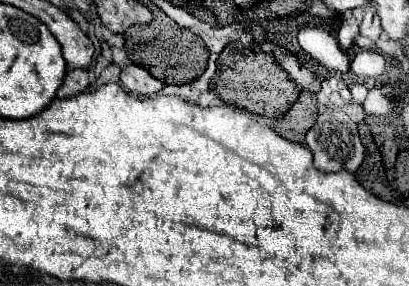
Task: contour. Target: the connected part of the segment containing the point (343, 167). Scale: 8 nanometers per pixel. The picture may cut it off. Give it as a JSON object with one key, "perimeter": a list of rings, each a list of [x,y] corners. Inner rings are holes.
{"perimeter":[[[344,111],[318,115],[314,127],[306,133],[306,143],[314,153],[314,167],[320,171],[350,171],[354,173],[364,161],[364,147],[358,137],[356,123]]]}

